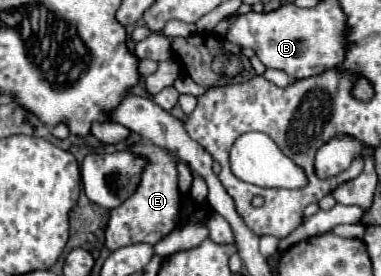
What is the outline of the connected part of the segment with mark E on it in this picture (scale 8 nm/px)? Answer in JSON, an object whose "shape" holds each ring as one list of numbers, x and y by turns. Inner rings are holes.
{"shape":[[140,140,132,146,128,146,128,152,132,152,134,156,146,158,146,166,142,168,142,176,140,176,140,184,138,184,136,192,128,200,124,200,118,208,110,210,106,232,104,232,106,234,104,246,110,252,114,252,122,246,128,246,128,244,136,244,136,242,148,242,154,246,158,240,162,240,166,234,170,234,178,222,180,190,178,190,176,166,178,166,180,158,160,146,148,144,146,140]]}

